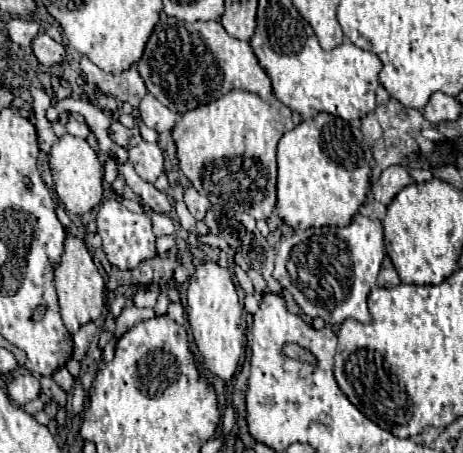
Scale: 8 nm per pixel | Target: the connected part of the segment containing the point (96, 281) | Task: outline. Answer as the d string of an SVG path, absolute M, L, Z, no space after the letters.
M69 233L65 241L65 253L61 257L59 267L55 269L55 287L59 295L59 307L61 307L61 317L69 333L77 333L81 325L95 321L103 309L105 309L105 281L99 273L99 269L93 263L93 257L89 255L87 247L83 241L73 237Z

